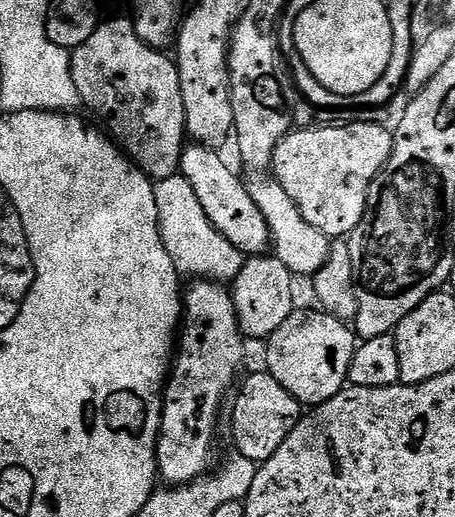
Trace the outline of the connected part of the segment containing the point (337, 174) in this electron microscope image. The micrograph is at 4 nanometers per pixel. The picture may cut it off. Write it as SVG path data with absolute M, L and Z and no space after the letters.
M358 120L355 124L338 124L335 128L315 126L308 129L291 130L276 146L272 176L284 186L284 194L296 202L300 214L304 214L304 222L316 226L331 238L346 238L360 226L366 213L366 195L375 178L382 173L388 162L394 145L393 131L382 124L369 124L366 120Z

